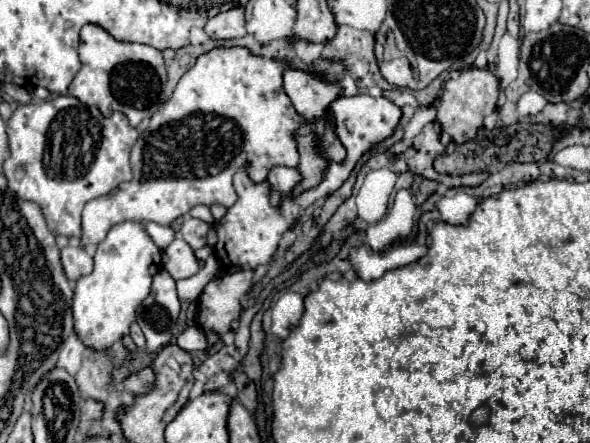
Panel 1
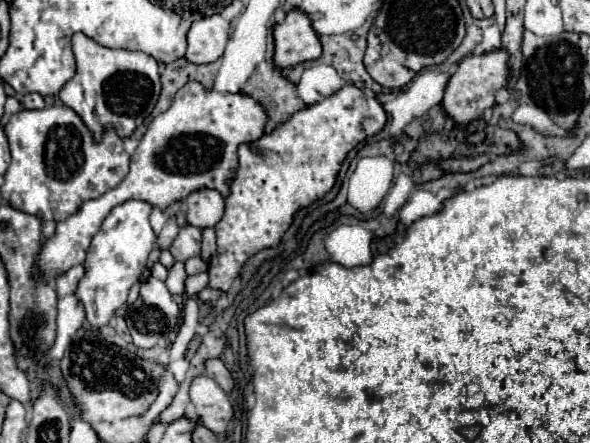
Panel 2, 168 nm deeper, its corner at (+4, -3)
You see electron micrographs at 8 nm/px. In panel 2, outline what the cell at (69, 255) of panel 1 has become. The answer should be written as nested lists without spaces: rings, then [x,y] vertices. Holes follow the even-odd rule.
[[[74,266],[74,268],[70,268],[68,272],[64,272],[64,274],[60,274],[58,278],[56,278],[56,294],[58,294],[58,298],[64,298],[66,294],[72,294],[72,292],[76,292],[76,286],[78,286],[78,282],[82,280],[82,276],[84,276],[84,268],[82,266]]]

